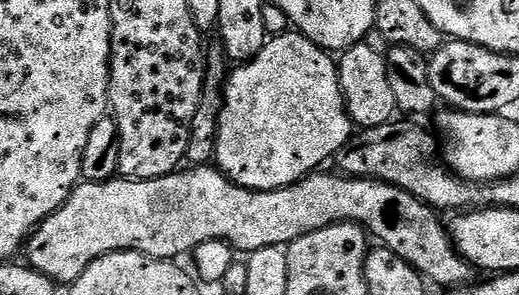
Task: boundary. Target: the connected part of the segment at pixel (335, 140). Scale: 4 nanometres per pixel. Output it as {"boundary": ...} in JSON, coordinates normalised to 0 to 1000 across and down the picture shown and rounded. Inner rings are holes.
{"boundary":[[[559,102],[513,136],[491,200],[459,214],[451,227],[457,234],[439,247],[426,383],[418,403],[414,556],[447,624],[487,651],[528,651],[551,637],[632,559],[626,553],[632,542],[636,553],[680,471],[684,424],[665,369],[651,227],[651,207],[624,163],[578,108]]]}

